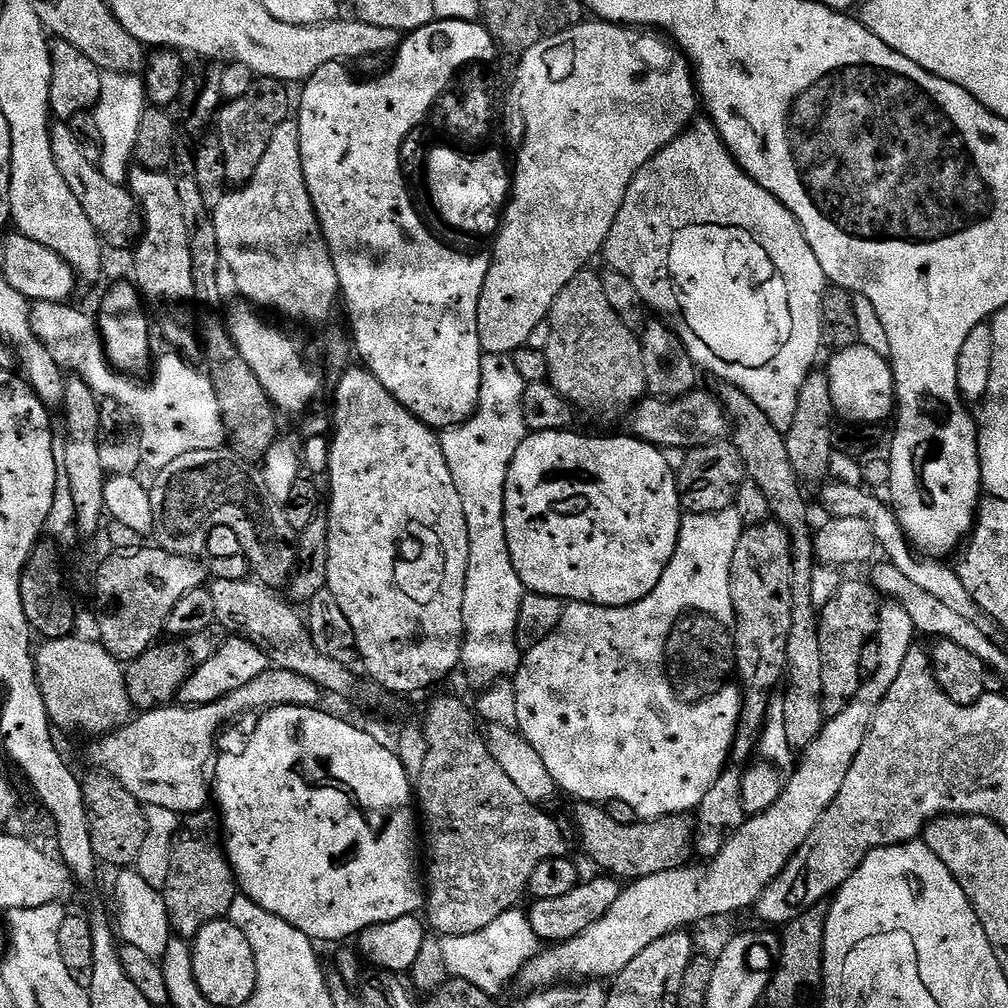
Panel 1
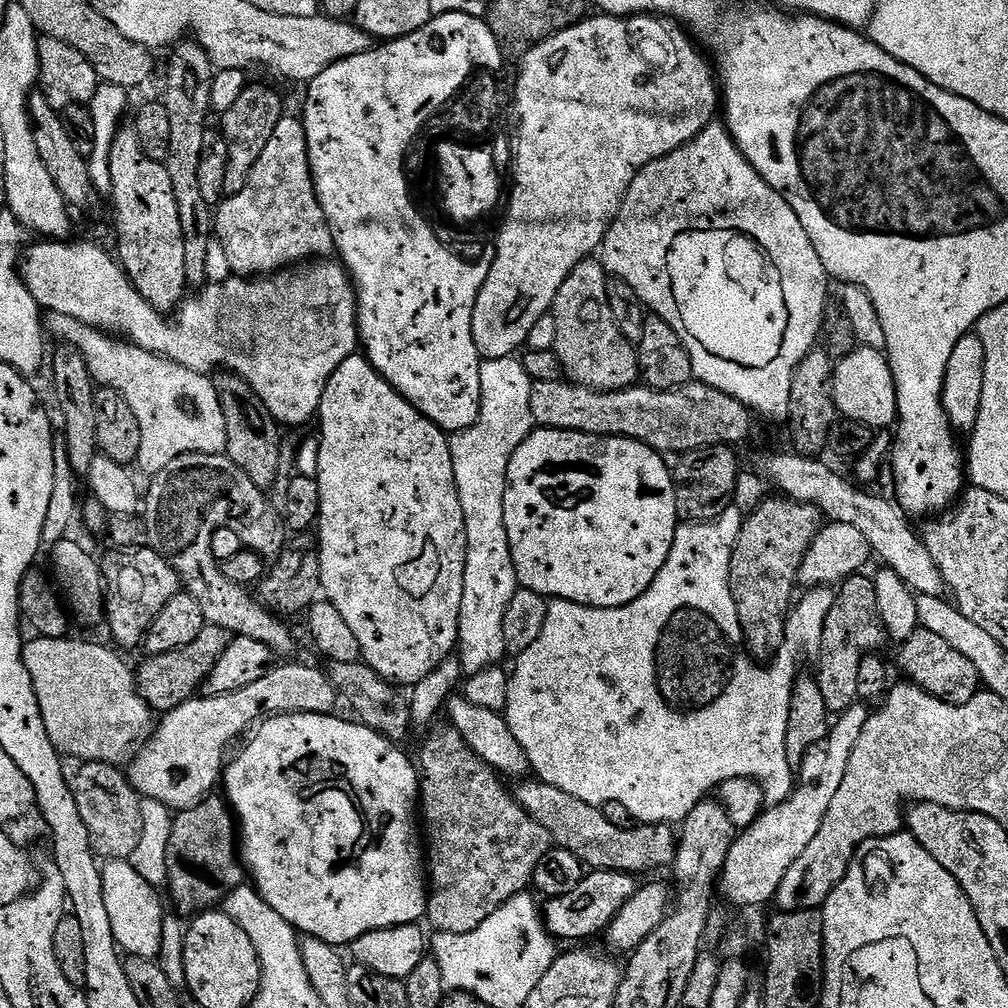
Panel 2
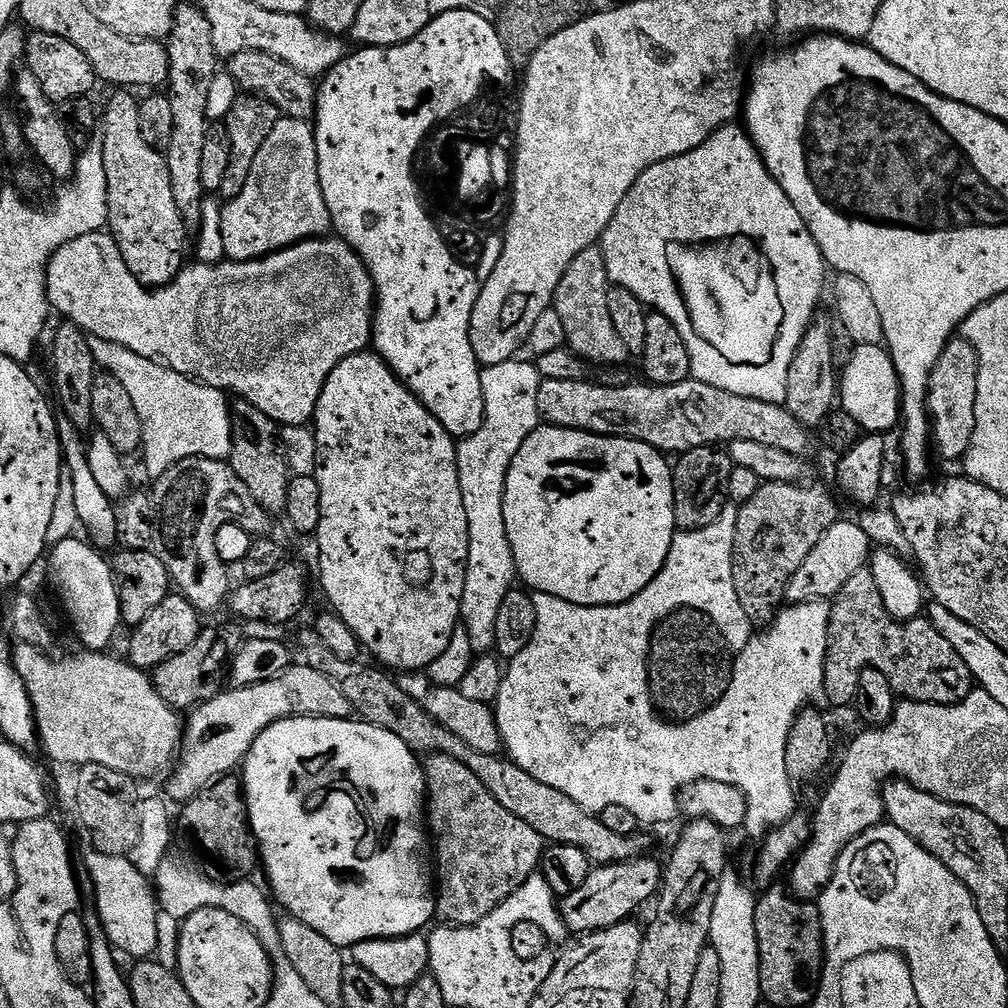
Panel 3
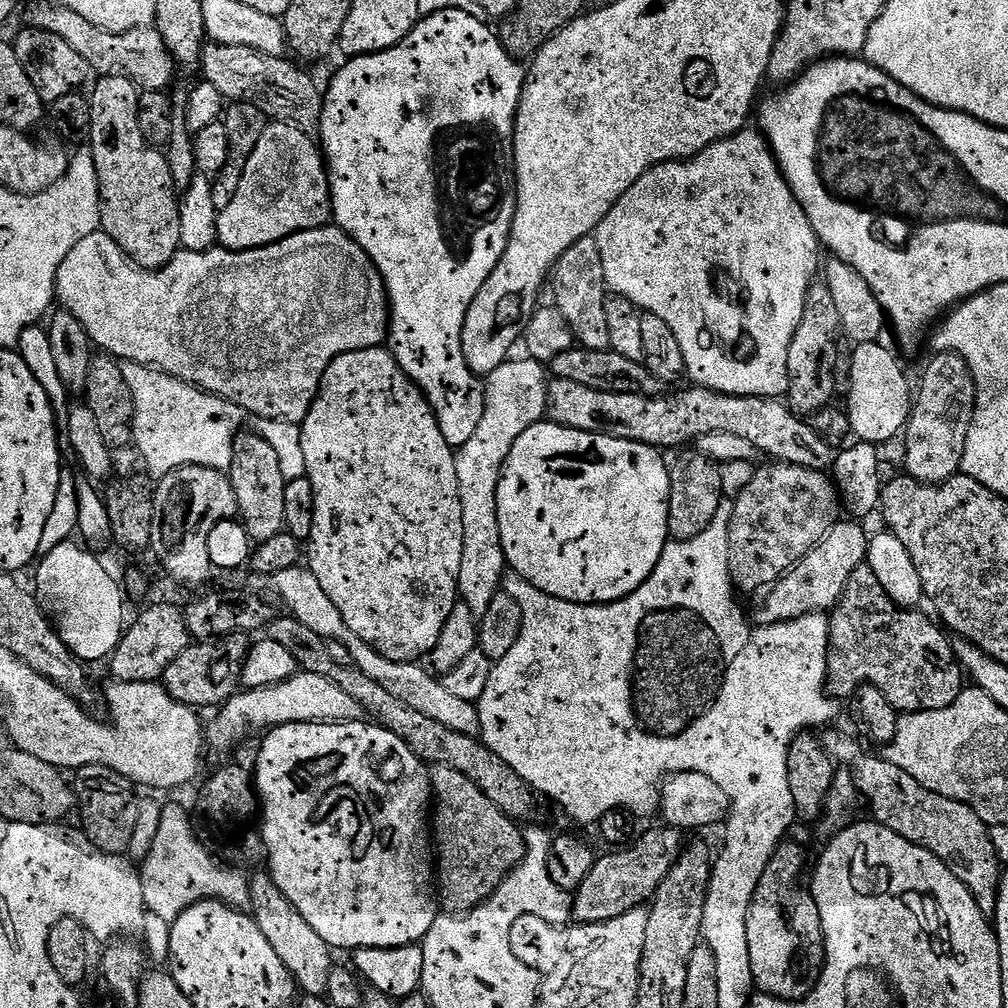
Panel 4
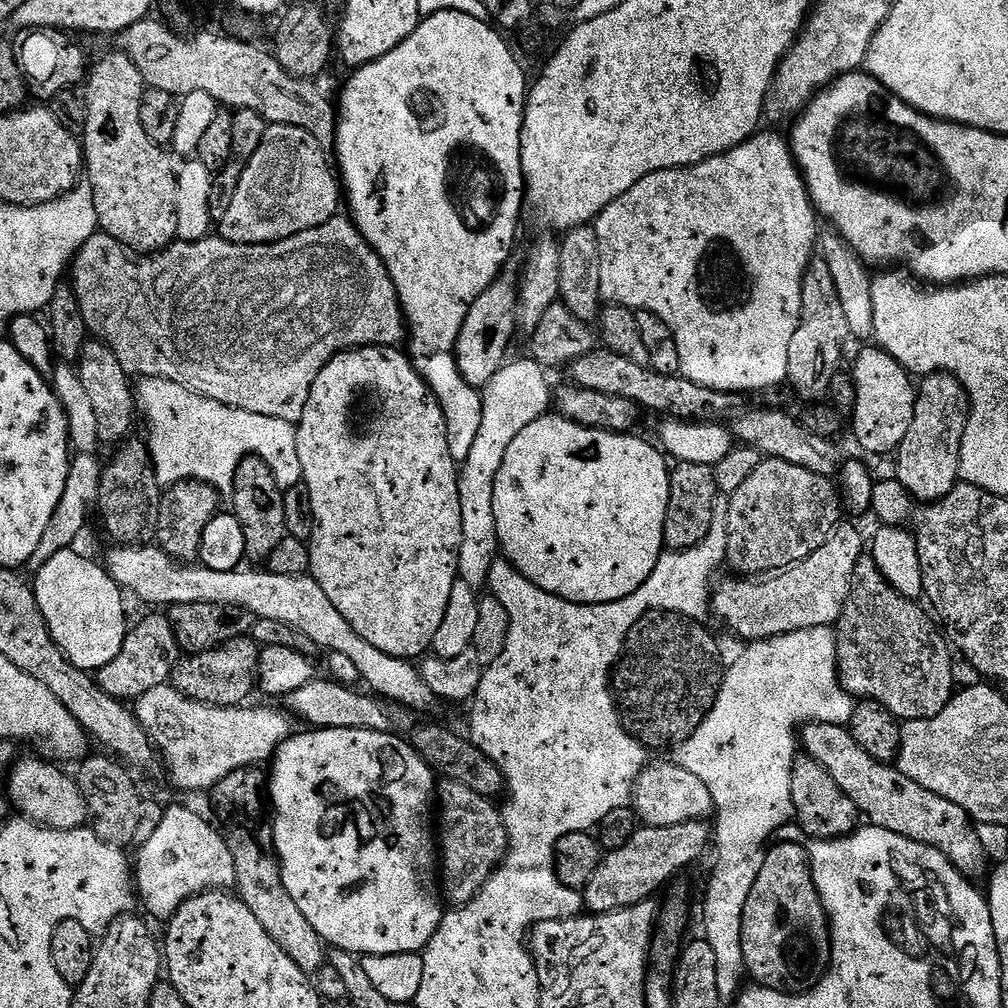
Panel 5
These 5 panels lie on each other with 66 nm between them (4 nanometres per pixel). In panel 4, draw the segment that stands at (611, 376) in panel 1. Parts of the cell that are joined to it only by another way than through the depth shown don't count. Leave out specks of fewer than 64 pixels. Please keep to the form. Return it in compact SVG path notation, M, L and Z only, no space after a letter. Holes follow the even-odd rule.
M595 235L574 242L574 246L566 250L566 254L556 263L550 280L550 292L551 288L552 296L556 299L553 300L554 306L571 326L575 343L590 350L611 348L609 324L606 323L606 298L610 293Z

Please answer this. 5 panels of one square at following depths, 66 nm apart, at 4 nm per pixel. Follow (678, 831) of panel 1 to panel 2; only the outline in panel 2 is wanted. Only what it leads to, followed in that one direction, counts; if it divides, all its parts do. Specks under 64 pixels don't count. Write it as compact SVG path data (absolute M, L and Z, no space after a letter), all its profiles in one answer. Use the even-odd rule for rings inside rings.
M535 778L517 784L520 785L514 788L514 795L526 814L548 831L555 847L570 850L570 854L583 860L589 869L641 874L655 868L667 869L676 863L678 836L669 825L637 823L630 829L618 829L606 820L600 806L582 802L582 798L574 798L574 794L566 794L566 790L558 790Z

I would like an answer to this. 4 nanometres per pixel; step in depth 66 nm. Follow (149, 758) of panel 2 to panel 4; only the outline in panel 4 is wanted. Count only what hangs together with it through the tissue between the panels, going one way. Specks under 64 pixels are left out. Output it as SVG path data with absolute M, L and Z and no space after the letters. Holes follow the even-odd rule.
M298 670L286 682L265 688L241 690L219 705L216 717L206 724L206 744L209 749L224 752L232 748L247 732L255 728L271 730L282 724L354 724L365 719L366 713L358 701L350 698L342 686L334 686L322 674Z

